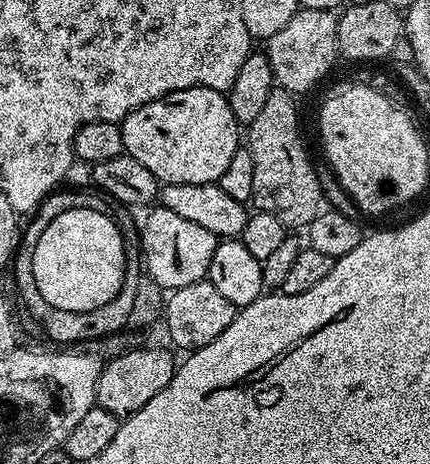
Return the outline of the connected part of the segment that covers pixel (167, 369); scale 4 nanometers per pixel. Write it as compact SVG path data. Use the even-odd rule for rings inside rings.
M134 348L131 352L120 353L115 360L107 359L96 382L94 399L97 407L108 410L113 416L125 418L140 410L140 406L152 402L152 398L156 398L156 394L160 394L160 390L164 390L174 377L175 353L166 348Z

